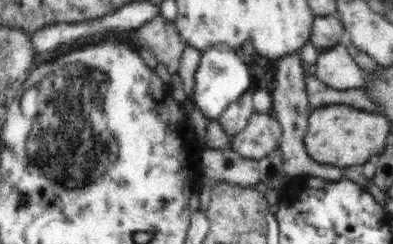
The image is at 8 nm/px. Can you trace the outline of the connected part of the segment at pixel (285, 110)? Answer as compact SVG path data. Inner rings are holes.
M295 52L278 59L278 72L275 74L277 80L276 88L273 90L273 108L275 118L281 124L282 136L279 140L280 155L282 155L282 185L288 185L292 180L310 176L328 180L340 180L343 170L331 165L320 165L308 154L304 144L304 137L308 130L309 114L313 111L308 99L308 85L305 75L308 68L302 66L301 54Z

